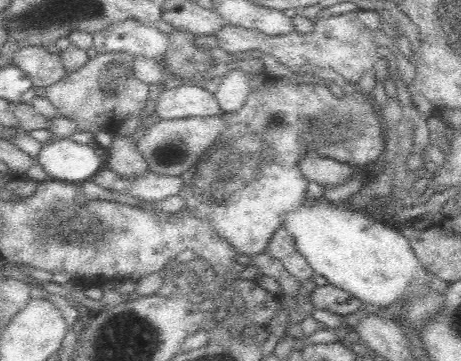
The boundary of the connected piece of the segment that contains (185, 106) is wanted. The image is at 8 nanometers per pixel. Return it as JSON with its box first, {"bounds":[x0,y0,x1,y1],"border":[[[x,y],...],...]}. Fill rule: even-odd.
{"bounds":[155,83,222,119],"border":[[[194,83],[165,88],[155,100],[155,112],[160,119],[221,116],[222,109],[215,93]]]}

